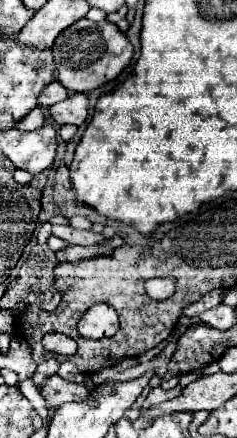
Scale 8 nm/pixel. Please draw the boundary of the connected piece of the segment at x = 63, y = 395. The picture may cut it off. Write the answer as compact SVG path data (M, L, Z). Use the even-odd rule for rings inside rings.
M54 375L50 379L46 379L46 387L40 391L44 395L44 399L48 401L50 407L58 409L62 403L68 401L78 401L78 403L86 403L86 399L90 399L90 391L84 385L78 383L70 383L64 381L62 377Z

